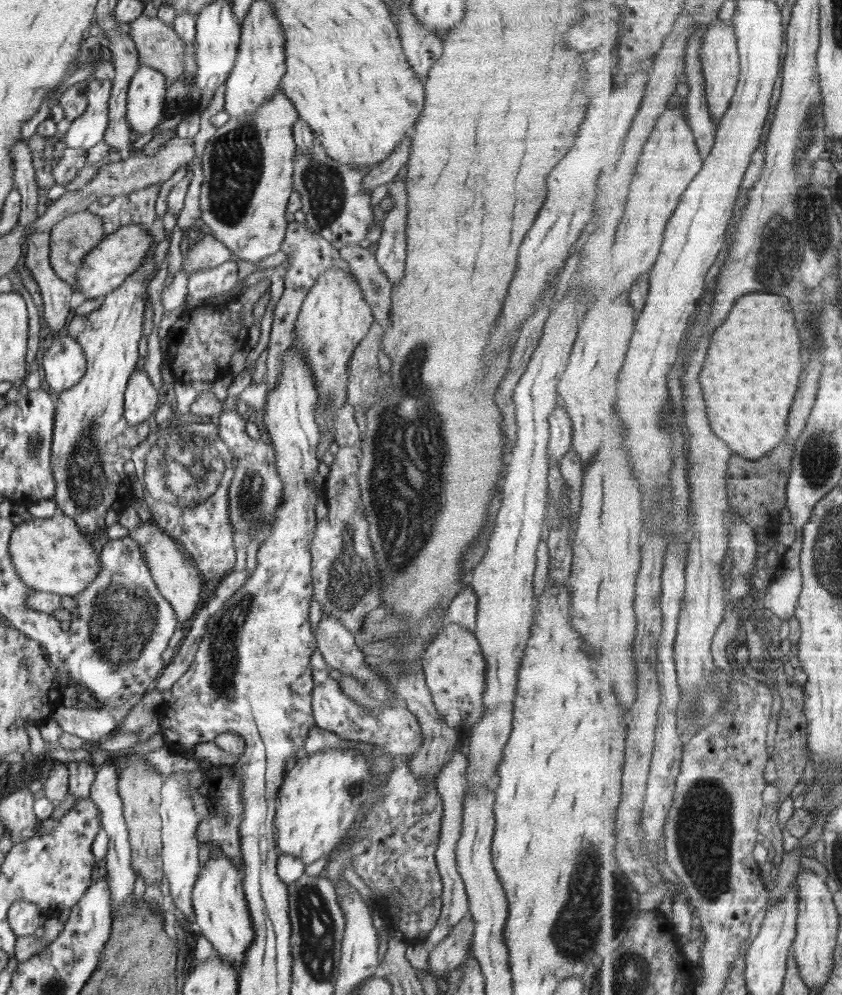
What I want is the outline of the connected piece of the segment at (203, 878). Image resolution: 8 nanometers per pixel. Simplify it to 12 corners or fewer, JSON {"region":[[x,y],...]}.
{"region":[[209,858],[194,922],[240,979],[254,926],[240,869]]}

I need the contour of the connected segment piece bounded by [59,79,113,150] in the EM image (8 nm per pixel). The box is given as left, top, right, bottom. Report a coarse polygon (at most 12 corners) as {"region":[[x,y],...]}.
{"region":[[90,80],[86,110],[59,137],[90,150],[104,138],[113,82]]}

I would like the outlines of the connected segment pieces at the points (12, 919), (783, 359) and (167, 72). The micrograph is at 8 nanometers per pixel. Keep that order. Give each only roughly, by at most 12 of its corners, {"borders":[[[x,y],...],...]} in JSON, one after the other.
{"borders":[[[23,900],[7,913],[17,937],[32,936],[46,916]],[[787,294],[740,297],[701,377],[750,460],[789,436],[804,374]],[[142,14],[129,36],[139,64],[170,88],[184,72],[186,45],[172,27]]]}

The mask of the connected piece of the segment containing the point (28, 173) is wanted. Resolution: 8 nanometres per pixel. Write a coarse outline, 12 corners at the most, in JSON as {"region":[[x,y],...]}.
{"region":[[25,141],[12,145],[20,225],[38,219],[38,185]]}

